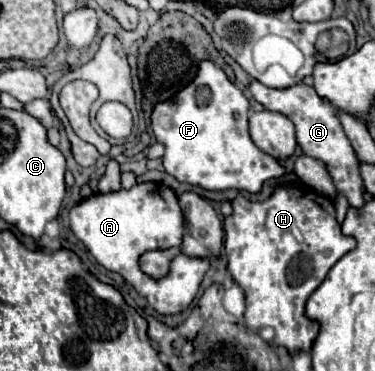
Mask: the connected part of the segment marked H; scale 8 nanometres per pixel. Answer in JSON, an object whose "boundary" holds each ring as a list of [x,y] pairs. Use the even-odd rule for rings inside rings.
{"boundary":[[[289,186],[277,188],[267,200],[251,202],[245,196],[237,196],[233,202],[233,214],[225,218],[225,252],[229,256],[229,272],[235,282],[245,290],[247,310],[245,324],[251,330],[271,326],[275,330],[275,344],[295,350],[309,350],[319,334],[319,322],[305,316],[305,302],[311,292],[323,282],[329,268],[349,250],[355,248],[355,238],[341,234],[341,226],[335,220],[335,206],[329,198],[317,198],[309,190],[297,190]]]}

